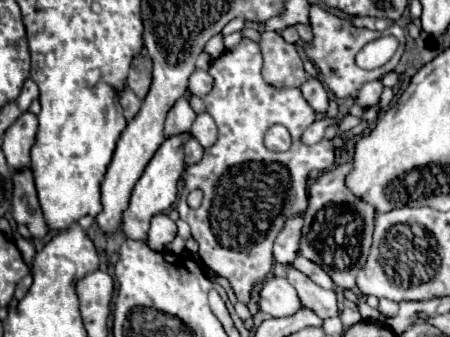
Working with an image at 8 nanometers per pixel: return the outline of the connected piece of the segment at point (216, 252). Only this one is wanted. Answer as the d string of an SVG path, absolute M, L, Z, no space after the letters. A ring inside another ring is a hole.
M242 38L242 42L236 48L226 50L220 58L216 58L210 64L208 74L214 78L214 86L212 86L212 92L208 92L208 96L204 98L204 104L208 114L212 114L212 118L216 120L218 140L216 144L204 150L204 156L200 162L188 166L184 172L186 176L184 188L188 188L186 192L200 188L204 192L204 200L198 210L192 210L186 206L184 194L178 200L180 218L186 220L192 228L192 236L196 238L200 246L198 254L202 262L208 268L212 268L218 276L228 278L236 298L244 304L248 302L250 290L254 288L254 284L260 284L272 268L272 242L276 234L282 230L284 220L292 214L306 210L308 172L326 170L334 164L334 144L306 146L300 142L302 132L316 120L316 112L304 100L300 88L272 88L272 84L268 84L262 78L260 70L262 70L260 46L248 38ZM274 124L282 124L290 130L292 146L288 152L274 154L264 146L264 132L268 130L268 126L274 126Z

